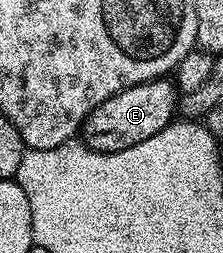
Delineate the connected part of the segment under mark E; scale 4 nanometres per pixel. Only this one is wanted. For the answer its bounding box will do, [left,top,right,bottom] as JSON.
[82,78,177,151]

